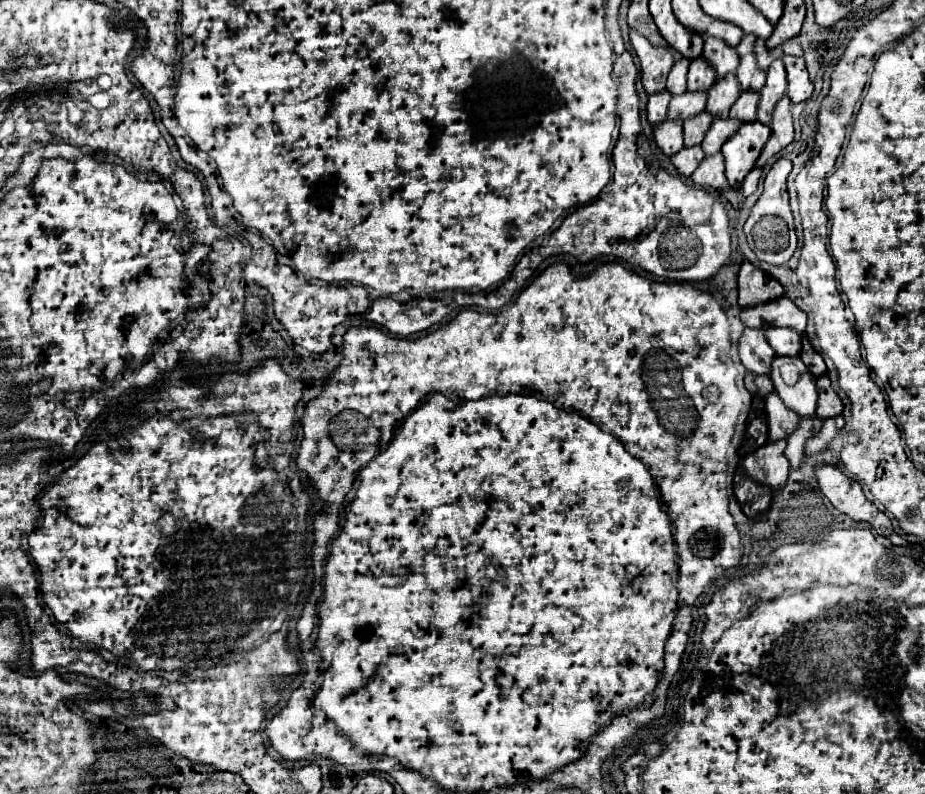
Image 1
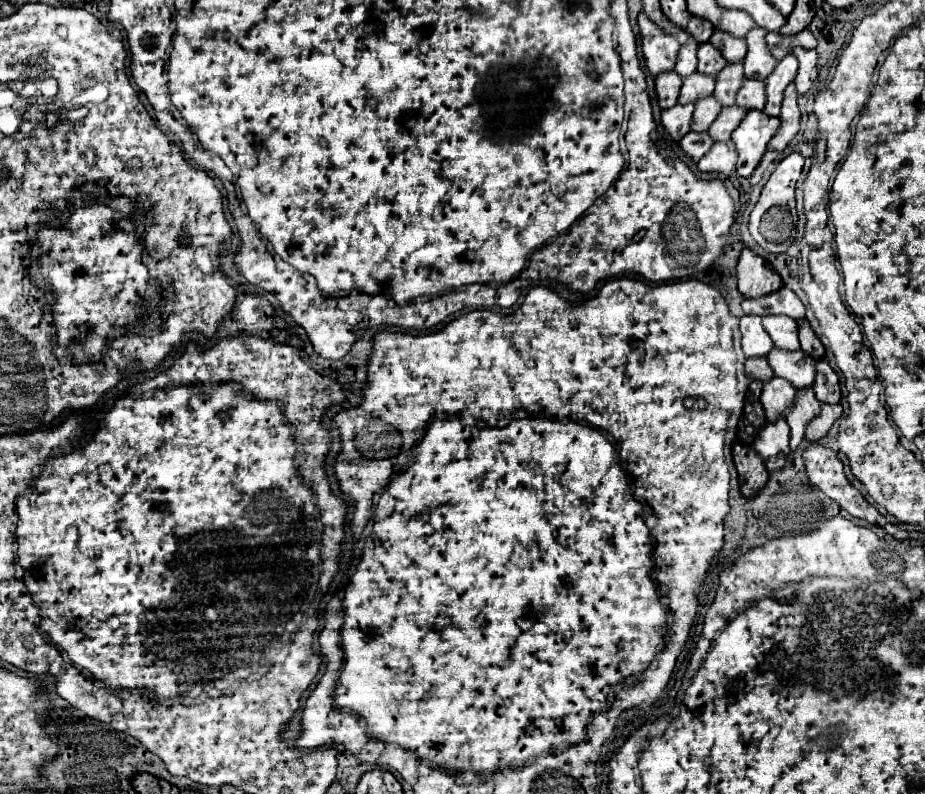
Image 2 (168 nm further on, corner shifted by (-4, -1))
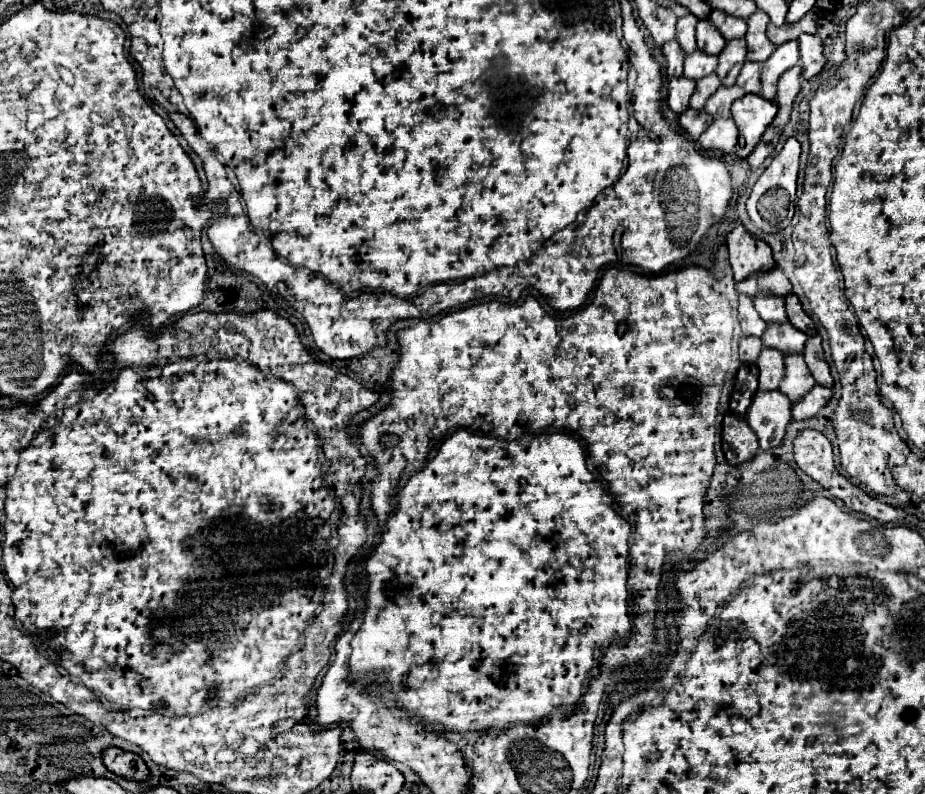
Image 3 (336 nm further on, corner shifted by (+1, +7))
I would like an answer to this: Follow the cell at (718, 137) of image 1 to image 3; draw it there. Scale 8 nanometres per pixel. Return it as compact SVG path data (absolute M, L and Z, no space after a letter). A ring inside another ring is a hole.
M722 86L718 88L706 102L706 110L714 118L728 118L730 116L730 106L734 100L742 98L746 92L740 86Z

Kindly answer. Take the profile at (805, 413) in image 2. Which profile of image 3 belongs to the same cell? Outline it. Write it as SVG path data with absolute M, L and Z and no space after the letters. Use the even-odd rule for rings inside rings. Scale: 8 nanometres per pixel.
M784 356L784 380L780 382L780 392L784 392L792 402L800 400L816 380L812 378L804 356Z

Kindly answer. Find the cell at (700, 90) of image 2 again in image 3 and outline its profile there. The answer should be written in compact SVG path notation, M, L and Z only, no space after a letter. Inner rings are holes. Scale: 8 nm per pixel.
M694 50L686 56L686 62L684 62L684 76L690 78L690 80L700 80L708 74L712 74L718 66L718 56L712 56L712 54L706 54L702 50Z

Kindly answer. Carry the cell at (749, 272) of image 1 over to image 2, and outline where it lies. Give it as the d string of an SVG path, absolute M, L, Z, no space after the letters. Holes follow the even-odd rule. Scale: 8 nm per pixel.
M745 248L739 256L737 278L739 278L739 292L745 298L767 296L783 286L781 276L771 268L771 264L765 262L761 256L753 254L749 248Z

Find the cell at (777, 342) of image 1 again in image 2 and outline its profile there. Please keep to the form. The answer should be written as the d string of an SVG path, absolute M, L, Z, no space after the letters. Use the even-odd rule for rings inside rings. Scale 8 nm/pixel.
M765 316L763 328L771 336L773 344L781 350L799 350L797 322L787 316Z

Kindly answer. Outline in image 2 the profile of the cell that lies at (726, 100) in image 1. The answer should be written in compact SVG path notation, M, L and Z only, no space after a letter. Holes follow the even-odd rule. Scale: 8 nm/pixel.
M727 64L717 76L715 76L715 92L713 96L721 106L733 106L737 90L741 88L745 76L743 76L743 64Z

